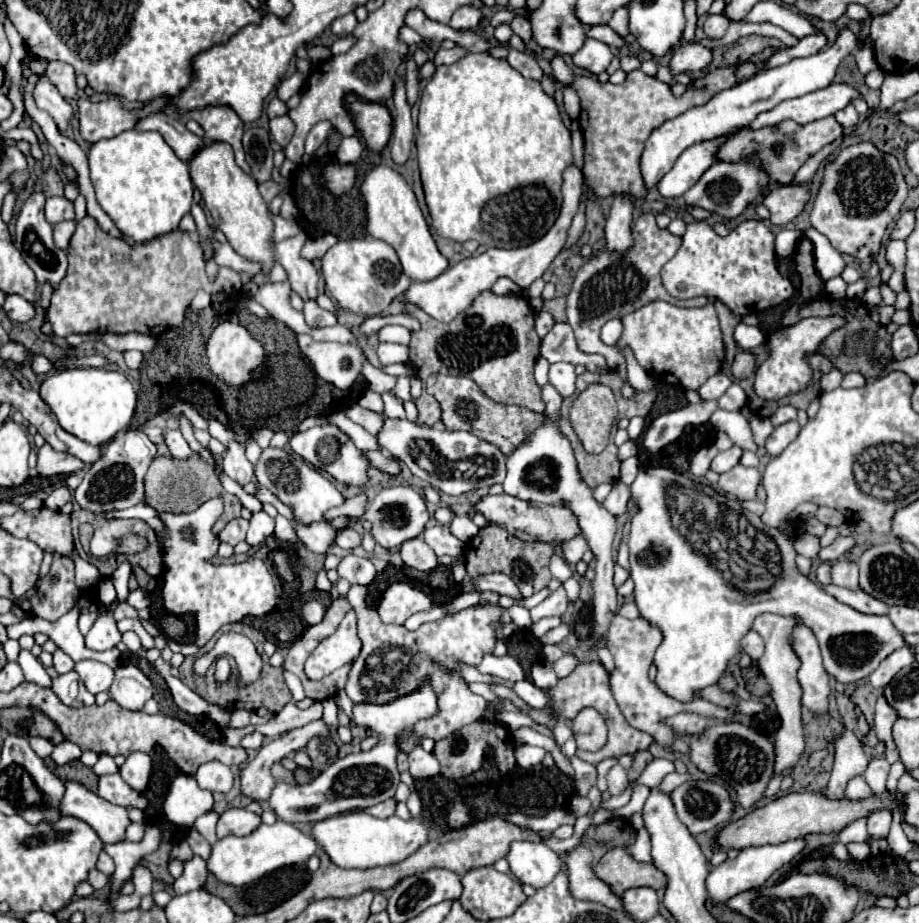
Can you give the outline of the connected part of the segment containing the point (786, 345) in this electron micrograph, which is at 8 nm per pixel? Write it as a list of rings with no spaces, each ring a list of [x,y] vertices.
[[[828,316],[828,318],[804,318],[794,326],[780,328],[774,334],[770,334],[766,348],[768,348],[768,358],[758,366],[756,370],[756,380],[754,380],[754,392],[764,398],[764,400],[780,400],[790,394],[796,394],[808,386],[812,380],[812,368],[806,362],[806,356],[818,352],[818,346],[832,334],[844,326],[842,316]]]

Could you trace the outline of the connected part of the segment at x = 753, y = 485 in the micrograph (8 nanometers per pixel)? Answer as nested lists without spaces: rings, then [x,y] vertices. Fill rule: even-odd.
[[[742,464],[720,474],[720,482],[718,482],[718,486],[724,492],[734,494],[740,500],[754,500],[758,484],[760,484],[758,468],[746,468]]]

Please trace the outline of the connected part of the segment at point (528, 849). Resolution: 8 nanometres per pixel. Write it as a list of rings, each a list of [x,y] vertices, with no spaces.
[[[514,842],[506,860],[514,876],[534,888],[550,884],[562,870],[562,858],[542,842]]]

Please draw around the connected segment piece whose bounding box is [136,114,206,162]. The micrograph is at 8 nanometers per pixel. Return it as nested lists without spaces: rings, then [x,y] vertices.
[[[152,114],[144,120],[140,120],[136,130],[156,130],[156,132],[160,132],[164,142],[176,152],[176,156],[182,162],[190,162],[194,158],[194,154],[200,152],[206,144],[202,138],[194,136],[184,126],[184,122],[180,122],[178,118],[168,116],[168,114]]]

